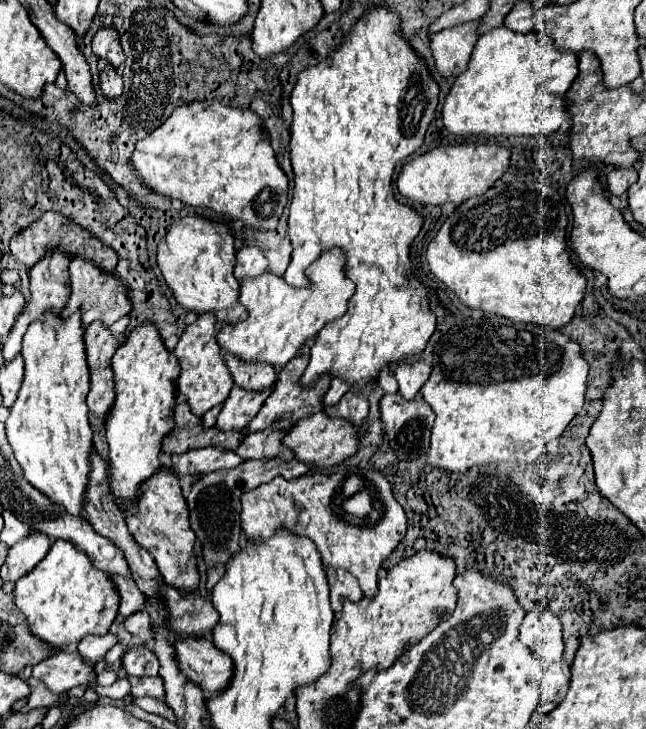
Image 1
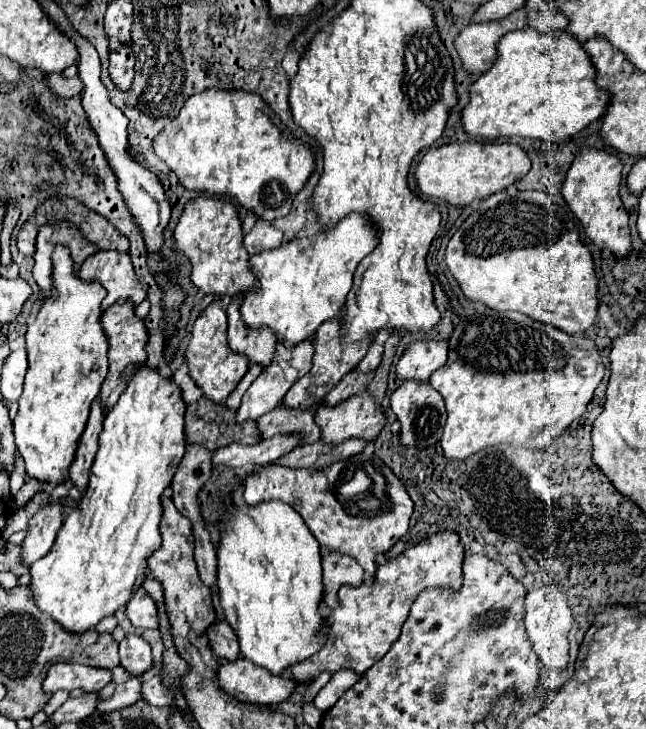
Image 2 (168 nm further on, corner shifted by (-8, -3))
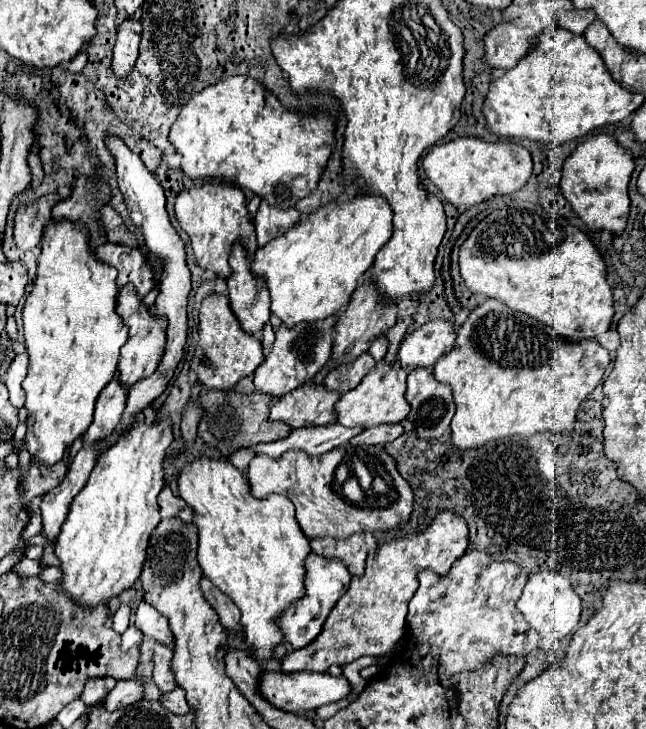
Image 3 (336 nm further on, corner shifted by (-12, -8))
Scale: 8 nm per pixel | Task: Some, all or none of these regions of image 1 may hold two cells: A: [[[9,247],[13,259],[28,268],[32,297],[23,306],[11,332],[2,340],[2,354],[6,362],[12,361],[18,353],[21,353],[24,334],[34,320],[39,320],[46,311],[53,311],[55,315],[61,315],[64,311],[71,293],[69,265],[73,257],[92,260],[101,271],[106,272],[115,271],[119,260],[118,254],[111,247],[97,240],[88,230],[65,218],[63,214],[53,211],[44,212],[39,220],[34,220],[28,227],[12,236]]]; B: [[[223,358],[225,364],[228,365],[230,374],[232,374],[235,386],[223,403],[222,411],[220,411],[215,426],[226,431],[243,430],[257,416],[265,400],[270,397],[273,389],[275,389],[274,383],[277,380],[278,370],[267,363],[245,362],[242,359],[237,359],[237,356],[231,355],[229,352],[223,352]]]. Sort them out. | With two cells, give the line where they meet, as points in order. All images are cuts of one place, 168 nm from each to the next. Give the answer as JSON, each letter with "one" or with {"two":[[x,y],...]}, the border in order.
{"A":{"two":[[73,256],[69,251],[54,246],[28,269]]},"B":{"two":[[273,384],[264,390],[246,390],[241,386],[235,386]]}}

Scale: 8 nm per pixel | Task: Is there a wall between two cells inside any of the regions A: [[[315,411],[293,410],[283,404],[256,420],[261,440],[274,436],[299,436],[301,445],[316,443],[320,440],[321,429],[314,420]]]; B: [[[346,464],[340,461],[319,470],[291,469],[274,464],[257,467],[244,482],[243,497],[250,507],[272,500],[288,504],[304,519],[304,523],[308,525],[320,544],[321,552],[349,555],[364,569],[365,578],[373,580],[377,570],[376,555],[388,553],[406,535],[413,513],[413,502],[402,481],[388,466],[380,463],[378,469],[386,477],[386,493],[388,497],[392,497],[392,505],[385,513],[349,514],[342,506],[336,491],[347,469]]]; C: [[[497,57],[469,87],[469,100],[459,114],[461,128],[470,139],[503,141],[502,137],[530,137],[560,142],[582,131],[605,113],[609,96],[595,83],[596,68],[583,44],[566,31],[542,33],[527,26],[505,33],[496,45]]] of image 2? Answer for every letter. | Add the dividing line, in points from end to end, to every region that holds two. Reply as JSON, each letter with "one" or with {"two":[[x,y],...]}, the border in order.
{"A":"one","B":"one","C":"one"}

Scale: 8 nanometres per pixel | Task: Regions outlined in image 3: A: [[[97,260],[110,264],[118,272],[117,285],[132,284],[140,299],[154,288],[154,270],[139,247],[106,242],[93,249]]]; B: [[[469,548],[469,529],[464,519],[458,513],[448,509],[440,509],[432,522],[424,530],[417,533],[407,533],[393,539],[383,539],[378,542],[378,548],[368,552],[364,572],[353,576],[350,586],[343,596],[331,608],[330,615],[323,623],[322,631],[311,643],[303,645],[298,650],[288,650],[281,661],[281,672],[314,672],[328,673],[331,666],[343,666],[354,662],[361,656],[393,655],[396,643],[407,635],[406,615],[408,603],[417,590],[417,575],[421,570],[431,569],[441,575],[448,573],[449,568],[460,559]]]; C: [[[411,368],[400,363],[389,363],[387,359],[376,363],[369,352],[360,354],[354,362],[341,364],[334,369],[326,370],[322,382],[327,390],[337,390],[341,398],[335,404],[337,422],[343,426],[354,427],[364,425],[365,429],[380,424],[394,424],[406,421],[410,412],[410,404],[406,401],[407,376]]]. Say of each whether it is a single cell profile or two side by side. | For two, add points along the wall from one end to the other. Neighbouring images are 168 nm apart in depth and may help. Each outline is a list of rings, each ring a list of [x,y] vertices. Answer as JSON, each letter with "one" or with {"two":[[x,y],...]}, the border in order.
{"A":"one","B":"one","C":{"two":[[377,363],[353,388],[341,395]]}}

